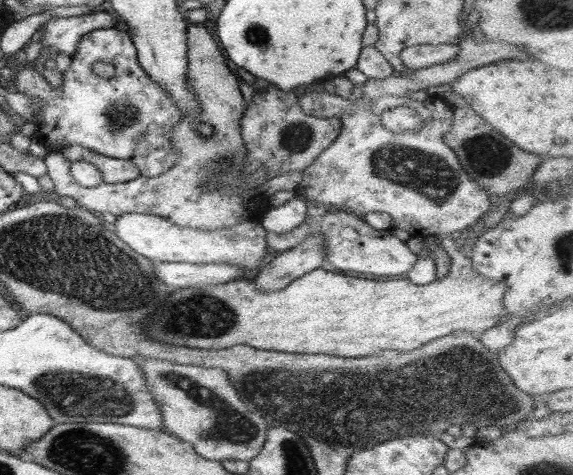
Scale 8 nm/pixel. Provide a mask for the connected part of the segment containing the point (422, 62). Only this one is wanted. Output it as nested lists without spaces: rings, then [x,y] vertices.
[[[419,43],[419,45],[404,48],[400,52],[400,59],[407,70],[412,72],[457,58],[459,51],[460,46],[458,44],[432,45],[431,43]]]

